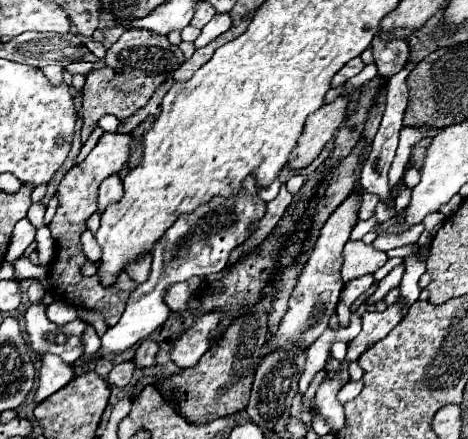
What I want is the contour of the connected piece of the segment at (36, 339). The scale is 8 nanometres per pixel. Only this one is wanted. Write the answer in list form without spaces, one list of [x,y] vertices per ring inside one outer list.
[[[32,304],[24,312],[24,322],[28,344],[40,360],[44,358],[44,354],[56,354],[66,364],[72,364],[84,354],[80,346],[80,336],[86,324],[82,320],[74,320],[66,326],[56,326],[48,320],[44,304]]]

